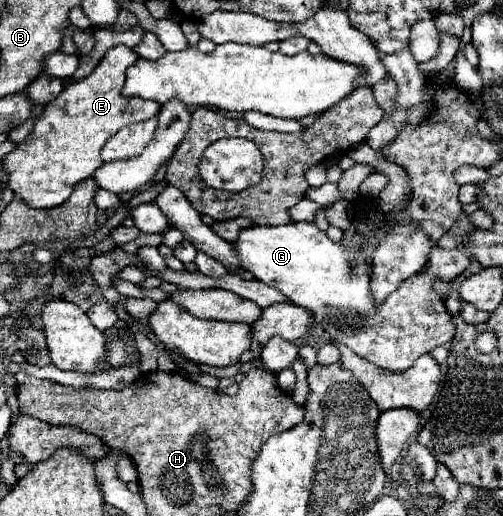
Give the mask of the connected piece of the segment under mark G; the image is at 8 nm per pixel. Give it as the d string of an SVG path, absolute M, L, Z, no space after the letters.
M290 222L284 226L252 226L244 228L238 236L238 240L232 244L238 252L240 264L254 274L256 280L262 280L268 286L280 288L282 294L286 294L296 306L306 308L316 324L336 342L352 348L358 356L370 360L372 364L402 372L412 366L412 362L434 350L436 346L442 346L454 338L454 324L452 314L446 310L444 300L440 294L436 294L434 284L436 282L450 282L458 274L462 274L470 266L470 256L464 252L464 248L442 248L434 244L428 256L428 264L422 268L422 272L410 276L400 284L396 292L392 292L382 304L376 304L370 294L370 276L372 266L362 254L358 246L346 246L340 242L332 242L326 232L318 230L314 222Z

